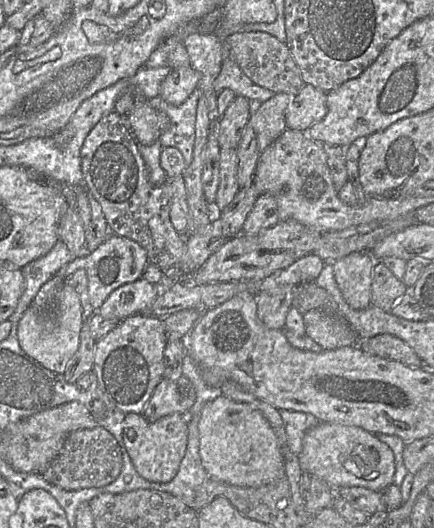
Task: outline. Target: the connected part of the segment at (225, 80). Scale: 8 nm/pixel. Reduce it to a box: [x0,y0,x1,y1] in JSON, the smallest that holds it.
[213,57,274,102]

